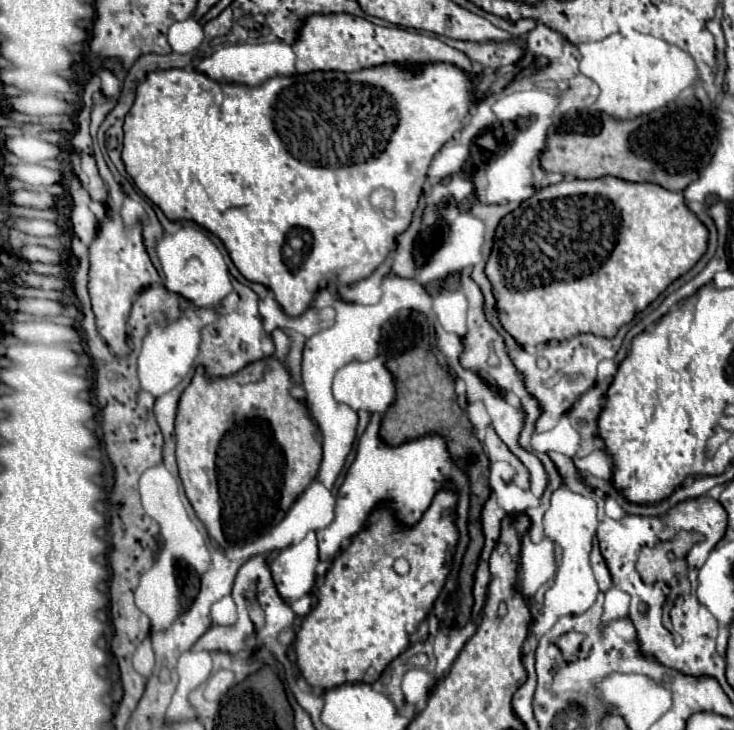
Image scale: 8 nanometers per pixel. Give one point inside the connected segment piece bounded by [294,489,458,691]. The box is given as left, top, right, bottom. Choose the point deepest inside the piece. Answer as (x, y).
(364, 614)

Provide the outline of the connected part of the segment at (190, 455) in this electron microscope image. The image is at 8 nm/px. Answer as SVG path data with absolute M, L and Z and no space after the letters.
M266 357L258 363L252 363L248 367L244 367L242 371L238 371L236 375L230 377L218 377L218 379L206 379L204 377L204 369L198 367L196 375L192 379L192 383L188 385L188 389L182 393L180 405L178 405L178 417L176 417L176 459L178 459L178 467L180 467L180 479L184 483L184 491L188 501L192 503L196 517L204 523L208 537L226 551L226 547L242 547L248 543L254 543L256 539L260 539L262 535L266 535L268 531L272 531L288 513L288 509L292 507L292 503L298 499L298 495L316 479L316 473L320 469L320 461L322 461L322 433L316 427L316 423L310 419L308 415L308 407L298 403L296 399L292 399L290 395L290 375L286 371L286 367L274 359L274 357Z

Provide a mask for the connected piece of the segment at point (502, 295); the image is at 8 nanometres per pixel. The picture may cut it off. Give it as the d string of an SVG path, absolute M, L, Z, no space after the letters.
M600 177L600 179L562 179L556 185L542 187L536 191L530 199L526 199L520 207L504 215L496 227L494 233L494 243L492 243L492 253L490 259L486 261L484 273L488 281L492 283L492 293L496 297L496 309L498 309L498 319L500 325L514 337L518 345L540 345L548 341L564 341L572 339L574 335L580 333L592 333L598 337L614 337L618 329L634 319L636 313L644 311L672 281L676 281L680 275L690 271L696 261L704 255L708 247L708 229L696 219L696 215L686 207L682 193L672 193L662 189L660 185L654 183L628 183L616 177Z

